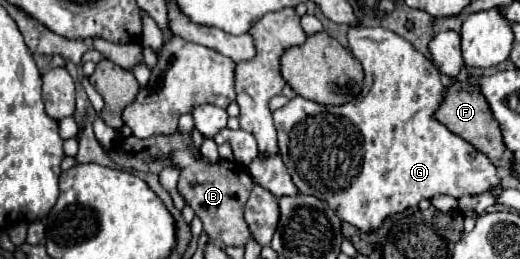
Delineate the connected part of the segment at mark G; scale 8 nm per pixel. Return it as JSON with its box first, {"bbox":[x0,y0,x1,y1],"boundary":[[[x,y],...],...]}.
{"bbox":[274,27,500,233],"boundary":[[[354,27],[348,33],[348,43],[352,55],[364,59],[364,87],[354,101],[344,105],[320,105],[296,95],[288,105],[274,111],[278,149],[298,191],[330,203],[342,221],[370,233],[376,231],[388,215],[414,207],[422,199],[432,199],[440,193],[450,197],[480,195],[500,185],[498,169],[484,153],[432,119],[438,103],[442,103],[446,85],[430,59],[418,53],[412,43],[382,27]]]}

